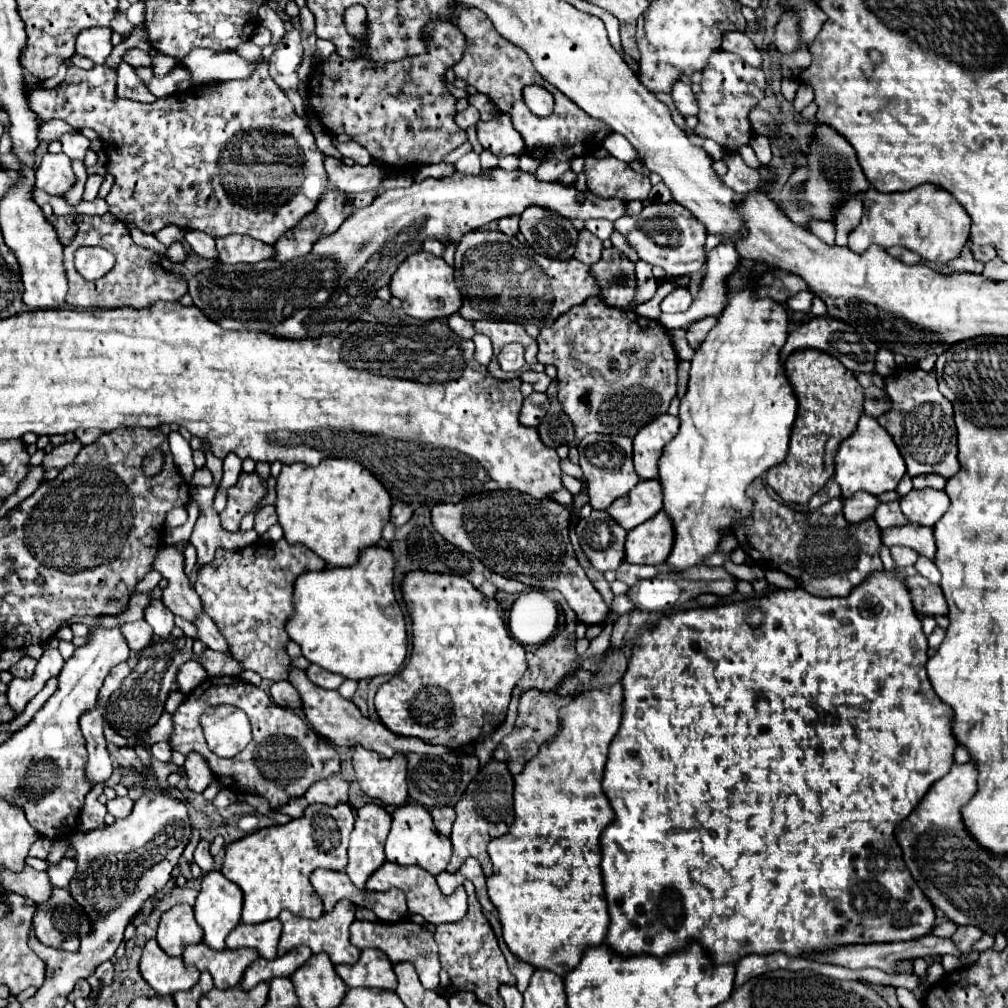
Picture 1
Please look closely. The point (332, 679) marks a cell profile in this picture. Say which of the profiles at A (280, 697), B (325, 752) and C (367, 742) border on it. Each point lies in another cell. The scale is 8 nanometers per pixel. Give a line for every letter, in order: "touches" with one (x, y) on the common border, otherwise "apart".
A: apart
B: apart
C: touches (316, 684)

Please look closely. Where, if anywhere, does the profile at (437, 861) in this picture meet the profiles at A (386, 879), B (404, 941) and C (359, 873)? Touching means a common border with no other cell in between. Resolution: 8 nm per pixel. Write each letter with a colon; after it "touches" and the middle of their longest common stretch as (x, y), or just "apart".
A: touches (412, 864)
B: apart
C: touches (386, 837)

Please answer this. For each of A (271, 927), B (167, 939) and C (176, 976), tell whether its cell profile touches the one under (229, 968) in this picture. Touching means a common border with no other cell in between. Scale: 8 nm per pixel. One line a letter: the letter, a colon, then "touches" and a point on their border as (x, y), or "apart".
A: touches (245, 948)
B: touches (189, 945)
C: touches (189, 968)

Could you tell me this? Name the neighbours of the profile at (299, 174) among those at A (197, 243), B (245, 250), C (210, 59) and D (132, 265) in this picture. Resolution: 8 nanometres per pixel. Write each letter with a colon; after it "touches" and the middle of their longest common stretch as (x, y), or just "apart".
A: touches (202, 231)
B: touches (246, 235)
C: touches (229, 81)
D: touches (117, 219)

